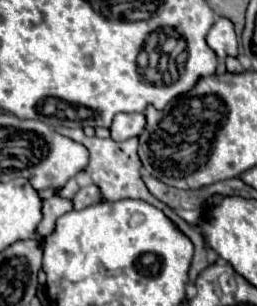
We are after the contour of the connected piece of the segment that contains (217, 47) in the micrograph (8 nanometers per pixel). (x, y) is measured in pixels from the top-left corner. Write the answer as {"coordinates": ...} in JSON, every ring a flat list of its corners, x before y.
{"coordinates":[[218,18,216,24,210,28,208,38,206,38,208,46,216,52,218,58,226,58,226,56,238,56,238,40,236,40,236,32,234,26,228,18]]}

